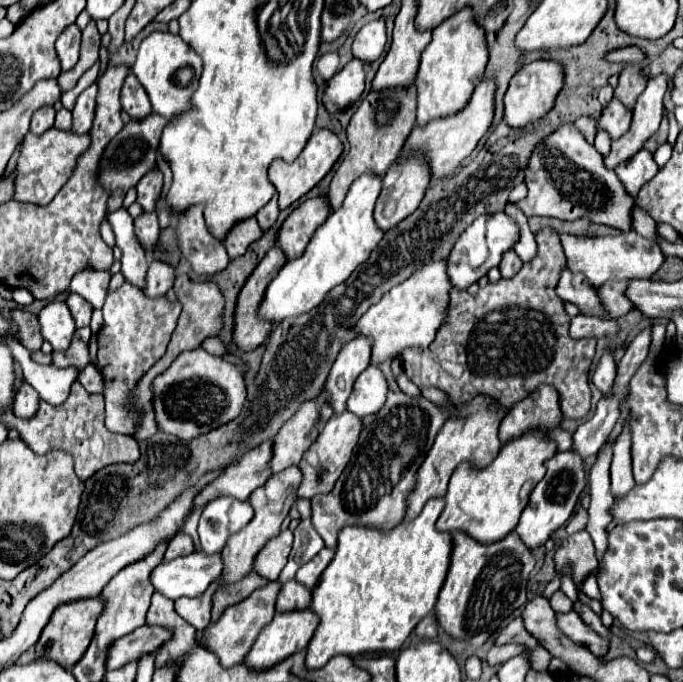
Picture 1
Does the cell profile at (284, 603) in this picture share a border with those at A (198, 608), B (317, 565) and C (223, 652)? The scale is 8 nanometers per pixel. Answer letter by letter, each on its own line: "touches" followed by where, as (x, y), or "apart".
A: apart
B: touches (303, 584)
C: touches (276, 598)

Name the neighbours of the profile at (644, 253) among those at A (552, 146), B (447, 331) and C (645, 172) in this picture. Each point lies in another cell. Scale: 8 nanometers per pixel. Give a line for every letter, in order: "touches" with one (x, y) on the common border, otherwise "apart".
A: touches (623, 231)
B: touches (562, 249)
C: apart

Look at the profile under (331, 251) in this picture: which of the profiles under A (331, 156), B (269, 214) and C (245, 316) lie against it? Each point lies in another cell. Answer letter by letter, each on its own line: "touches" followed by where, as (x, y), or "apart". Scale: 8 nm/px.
A: apart
B: apart
C: touches (263, 298)

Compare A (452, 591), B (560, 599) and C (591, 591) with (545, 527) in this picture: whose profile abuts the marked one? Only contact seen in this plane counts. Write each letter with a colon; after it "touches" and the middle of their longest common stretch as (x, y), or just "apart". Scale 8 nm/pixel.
A: touches (522, 541)
B: apart
C: apart

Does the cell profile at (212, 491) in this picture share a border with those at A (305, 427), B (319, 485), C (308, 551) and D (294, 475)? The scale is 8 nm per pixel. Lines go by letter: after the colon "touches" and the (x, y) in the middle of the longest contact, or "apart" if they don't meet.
A: touches (270, 456)
B: apart
C: apart
D: touches (259, 486)

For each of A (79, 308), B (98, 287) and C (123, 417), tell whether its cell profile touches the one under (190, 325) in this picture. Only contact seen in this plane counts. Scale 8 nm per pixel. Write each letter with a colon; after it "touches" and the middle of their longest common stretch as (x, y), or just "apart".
A: apart
B: apart
C: touches (153, 365)

